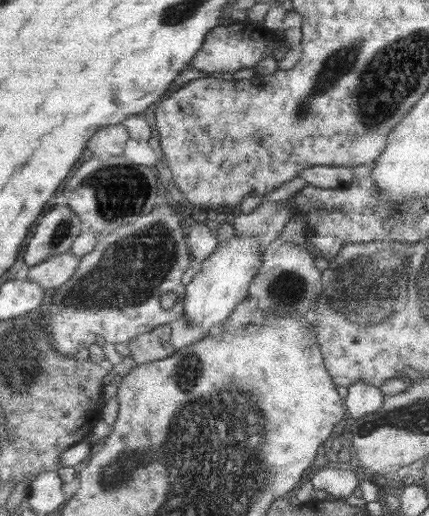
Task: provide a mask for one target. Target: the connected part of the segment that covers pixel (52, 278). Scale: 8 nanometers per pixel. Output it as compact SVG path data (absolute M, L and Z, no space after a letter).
M72 251L51 256L44 262L29 267L26 278L36 281L49 292L55 291L74 274L80 264L79 259Z

